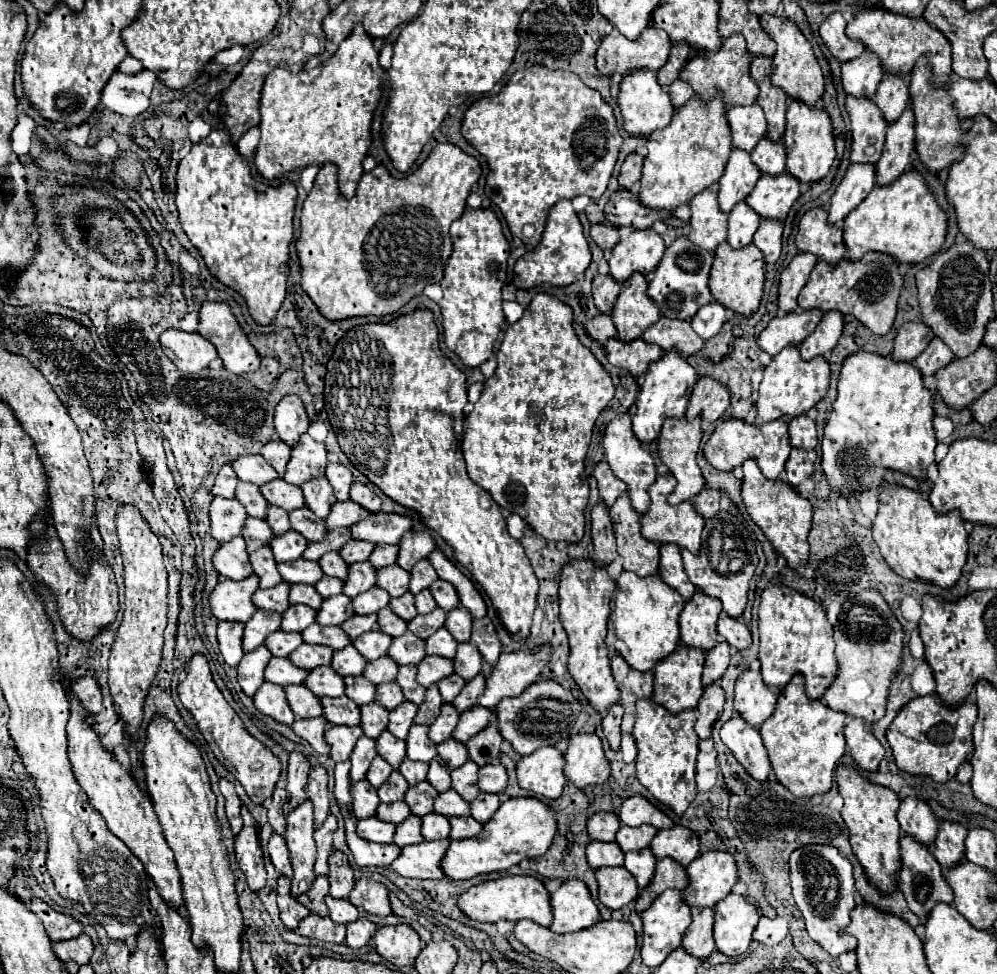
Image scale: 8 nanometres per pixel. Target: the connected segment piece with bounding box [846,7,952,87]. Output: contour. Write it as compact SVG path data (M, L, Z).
M862 7L856 13L854 21L848 23L846 35L852 41L860 41L868 51L878 55L884 73L904 77L912 71L916 59L926 55L928 67L932 69L930 85L932 87L946 87L950 81L952 55L948 51L948 41L936 29L928 27L928 23L924 23L924 19L904 19L904 17L898 17L898 15L884 11L882 7L876 7L876 9L874 7Z

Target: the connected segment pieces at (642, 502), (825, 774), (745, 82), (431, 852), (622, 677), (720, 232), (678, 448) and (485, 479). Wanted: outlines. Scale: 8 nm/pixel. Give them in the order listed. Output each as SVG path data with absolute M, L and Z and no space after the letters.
M624 413L620 417L616 417L612 423L608 423L606 431L604 431L604 439L602 439L602 447L604 447L604 461L608 463L608 467L612 469L612 473L626 483L626 491L628 497L632 501L632 507L638 515L644 515L648 511L648 487L656 481L656 467L654 467L654 459L650 455L650 451L646 449L644 443L640 443L630 427L630 415Z
M794 675L792 681L786 685L782 695L778 697L776 711L760 727L760 733L762 733L764 745L768 749L770 763L772 763L776 779L792 795L796 795L796 797L814 797L814 795L822 795L822 793L830 791L830 787L832 787L832 773L836 769L836 761L846 751L846 741L844 741L844 733L842 733L844 719L846 719L846 715L840 715L840 711L828 711L828 707L824 707L820 701L812 701L812 699L806 697L804 677L802 675Z
M732 35L730 39L726 39L722 43L720 51L698 53L692 59L688 59L688 63L680 71L680 79L686 81L694 89L694 93L704 101L710 101L718 93L722 93L726 109L732 109L736 105L752 105L752 103L756 103L758 91L756 91L756 83L752 83L752 79L748 79L748 63L750 61L752 61L752 57L746 51L744 37Z
M450 839L444 841L422 841L418 845L402 847L400 855L388 865L388 869L396 871L400 877L414 879L444 879L440 873L440 859L448 849Z
M614 655L612 659L612 677L620 689L620 705L624 707L622 733L632 733L632 725L636 721L636 701L652 697L652 673L640 675L638 671L630 671L630 667Z
M708 189L696 195L690 203L690 233L688 239L706 249L714 251L720 243L726 241L728 231L728 215L724 215L716 203L716 191Z
M668 419L668 423L664 423L662 433L658 437L658 453L660 453L660 461L668 467L668 471L674 475L674 479L678 481L676 489L670 493L668 503L678 505L682 501L690 501L692 497L696 497L702 489L704 489L704 477L700 473L700 467L696 463L696 455L700 449L700 439L702 439L702 431L700 431L700 419L694 421L686 421L686 419Z
M540 293L532 299L532 303L526 307L522 319L514 325L510 325L504 331L504 339L500 343L500 349L496 353L498 357L498 369L494 373L494 379L486 379L484 383L484 391L480 395L480 401L474 405L472 413L468 413L466 421L464 421L464 439L462 439L462 453L466 459L466 471L472 477L472 481L476 485L480 485L482 489L486 489L492 499L506 509L508 513L516 513L520 515L540 537L554 541L554 543L578 543L584 535L584 507L588 503L588 477L584 475L584 457L588 453L588 445L590 445L590 437L592 437L592 429L594 423L598 419L598 415L602 413L602 409L610 403L610 399L614 397L614 385L610 375L602 369L602 365L598 363L598 359L584 347L580 345L574 329L572 329L572 309L558 301L556 297L548 295L548 293Z

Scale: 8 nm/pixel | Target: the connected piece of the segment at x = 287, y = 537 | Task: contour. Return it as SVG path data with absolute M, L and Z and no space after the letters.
M292 529L286 531L280 537L272 537L270 539L270 549L274 553L276 563L300 559L306 545L308 545L308 541L302 535L296 535L296 531L292 531Z

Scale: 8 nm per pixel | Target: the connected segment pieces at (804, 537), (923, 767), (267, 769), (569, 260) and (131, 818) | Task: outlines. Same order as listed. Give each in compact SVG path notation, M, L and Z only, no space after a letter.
M752 459L742 465L744 481L742 481L742 501L750 519L762 529L766 539L772 543L774 551L786 559L788 567L798 569L800 565L808 563L808 533L812 525L812 505L808 499L800 497L788 483L782 481L768 481L760 475L760 469Z
M936 695L912 699L912 703L908 703L908 707L904 707L900 715L896 715L894 723L886 731L886 739L890 743L896 767L910 775L930 777L938 783L950 781L974 749L972 727L976 723L976 717L976 705L972 705L970 699L966 699L956 709L944 707Z
M194 655L190 659L188 673L186 673L184 681L178 685L178 695L180 695L182 705L192 713L200 733L204 735L204 739L206 739L208 747L212 749L212 753L216 755L216 759L230 773L234 773L234 777L240 781L240 785L244 787L250 801L258 803L258 805L268 801L272 797L274 785L282 771L280 761L260 741L256 741L252 735L248 735L248 731L244 729L242 721L234 713L234 709L228 705L228 701L222 697L216 683L212 681L210 667L208 667L208 661L204 655Z
M562 199L548 211L546 229L542 233L540 243L516 261L514 285L518 289L532 289L532 287L538 287L548 281L554 287L566 287L566 285L574 283L576 277L588 269L588 265L590 265L590 247L584 237L582 225L578 221L576 211L572 209L572 201Z
M78 699L70 701L70 721L68 721L68 755L72 763L72 771L80 787L84 787L84 793L88 795L88 803L92 803L92 809L102 815L108 829L128 845L128 849L142 861L148 875L152 877L154 885L158 887L162 899L174 907L176 911L184 907L184 895L182 895L182 881L180 871L174 861L174 853L168 847L162 827L156 819L156 813L152 809L150 799L138 789L132 775L128 775L120 763L114 759L112 753L104 751L100 737L94 733L92 725L86 725L86 715Z

